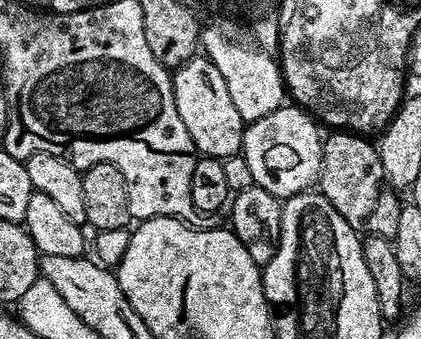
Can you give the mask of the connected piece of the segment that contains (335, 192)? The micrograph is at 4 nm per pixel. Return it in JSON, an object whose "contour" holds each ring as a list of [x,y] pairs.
{"contour":[[[332,131],[323,138],[322,163],[318,178],[319,192],[350,223],[354,232],[361,235],[378,235],[395,238],[398,231],[398,215],[402,208],[397,190],[390,187],[386,175],[382,171],[380,150],[372,145],[367,136],[351,131]]]}

